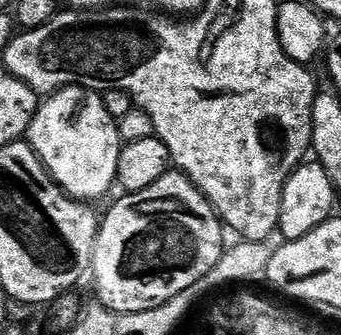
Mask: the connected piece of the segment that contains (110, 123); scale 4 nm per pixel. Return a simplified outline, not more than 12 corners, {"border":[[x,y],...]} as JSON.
{"border":[[66,86],[27,141],[70,198],[117,181],[123,145],[104,97]]}

